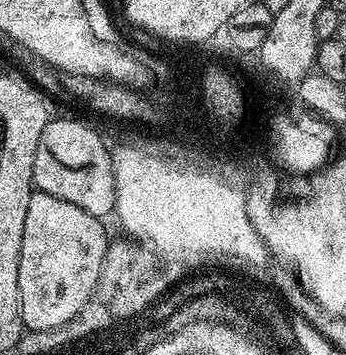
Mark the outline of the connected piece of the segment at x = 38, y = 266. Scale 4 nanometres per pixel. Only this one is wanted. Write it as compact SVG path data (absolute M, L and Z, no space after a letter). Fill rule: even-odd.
M36 190L29 199L22 235L17 287L21 291L21 319L28 330L53 329L69 323L90 301L101 276L109 244L104 220L73 203Z

